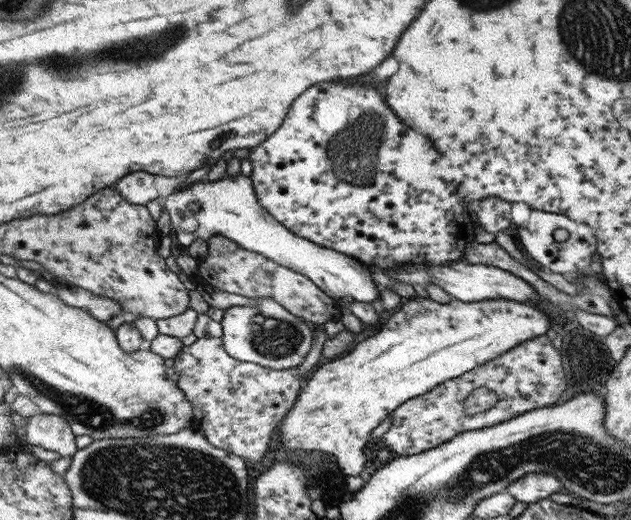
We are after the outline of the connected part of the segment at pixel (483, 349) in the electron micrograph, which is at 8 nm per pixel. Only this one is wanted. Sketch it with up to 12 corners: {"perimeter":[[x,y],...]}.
{"perimeter":[[410,299],[312,373],[283,450],[359,476],[404,401],[551,329],[531,303]]}

